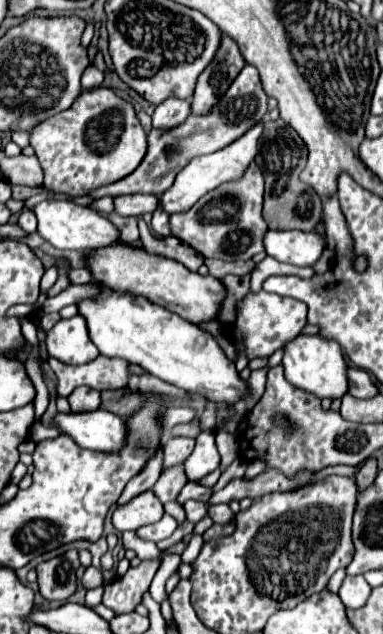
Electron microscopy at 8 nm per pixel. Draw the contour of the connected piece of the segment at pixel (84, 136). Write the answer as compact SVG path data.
M110 88L82 92L74 106L46 118L30 134L30 146L44 170L44 186L52 192L84 196L98 186L112 184L134 172L146 154L146 134L132 104L118 98Z

